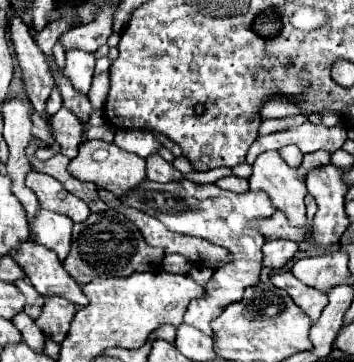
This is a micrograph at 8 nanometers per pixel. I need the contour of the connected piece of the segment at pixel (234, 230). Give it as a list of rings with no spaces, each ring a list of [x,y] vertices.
[[[145,179],[129,195],[123,195],[119,199],[127,207],[135,207],[135,209],[145,211],[147,215],[157,217],[175,233],[205,237],[211,243],[221,245],[231,253],[233,259],[229,263],[225,263],[223,267],[215,269],[213,277],[205,285],[205,291],[207,291],[205,297],[193,299],[193,303],[189,303],[189,309],[185,313],[187,325],[197,327],[199,331],[211,335],[213,333],[211,321],[217,315],[221,315],[221,311],[229,303],[239,303],[241,295],[245,293],[247,287],[261,283],[261,279],[259,279],[259,273],[263,267],[261,247],[265,243],[265,237],[253,227],[253,223],[257,219],[267,219],[277,211],[265,191],[251,191],[249,189],[245,193],[235,193],[235,191],[221,189],[215,183],[197,185],[189,179],[171,181],[171,183],[155,183],[155,181]]]

